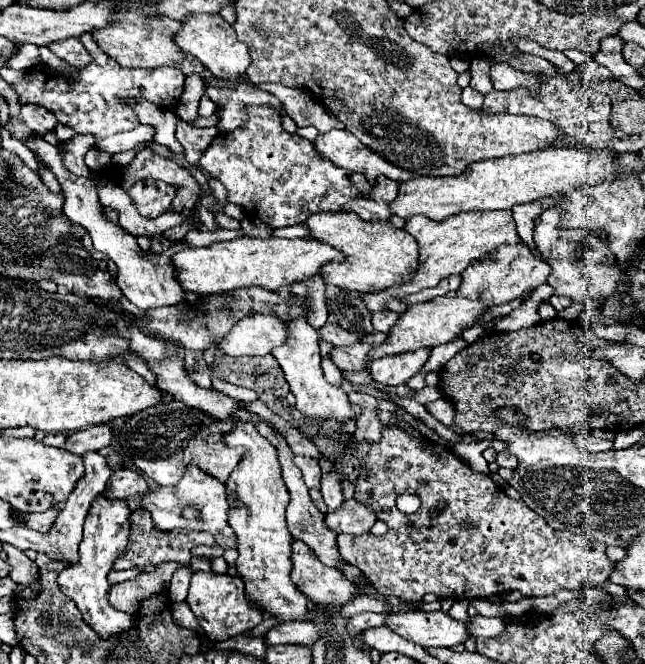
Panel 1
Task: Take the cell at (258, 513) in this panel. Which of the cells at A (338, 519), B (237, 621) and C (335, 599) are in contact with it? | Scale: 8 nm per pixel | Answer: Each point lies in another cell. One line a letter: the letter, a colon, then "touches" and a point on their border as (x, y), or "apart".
A: apart
B: touches (248, 597)
C: touches (291, 576)

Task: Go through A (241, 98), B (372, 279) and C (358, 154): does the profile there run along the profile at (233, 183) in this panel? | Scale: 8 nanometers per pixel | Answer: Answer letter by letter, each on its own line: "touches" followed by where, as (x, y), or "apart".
A: touches (247, 116)
B: touches (322, 211)
C: touches (339, 166)

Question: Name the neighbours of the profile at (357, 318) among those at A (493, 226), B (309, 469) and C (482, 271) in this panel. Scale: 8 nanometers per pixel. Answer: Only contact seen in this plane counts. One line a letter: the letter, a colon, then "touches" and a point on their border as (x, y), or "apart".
A: touches (364, 304)
B: apart
C: apart

